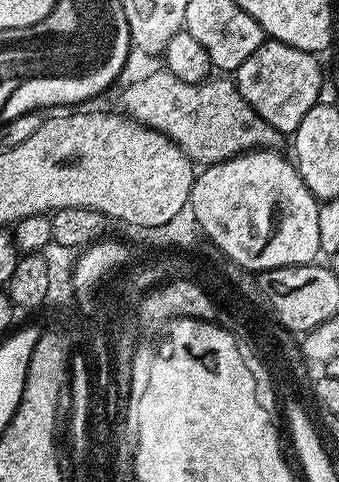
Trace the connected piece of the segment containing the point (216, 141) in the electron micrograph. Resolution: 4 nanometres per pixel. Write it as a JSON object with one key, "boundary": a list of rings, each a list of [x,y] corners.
{"boundary":[[[158,68],[158,73],[149,73],[138,81],[133,81],[121,93],[120,108],[139,123],[167,135],[198,166],[214,165],[220,161],[230,161],[250,151],[277,151],[282,148],[283,134],[271,123],[267,123],[249,106],[247,99],[237,89],[232,80],[224,81],[217,75],[204,81],[184,81],[171,75],[168,69]]]}

